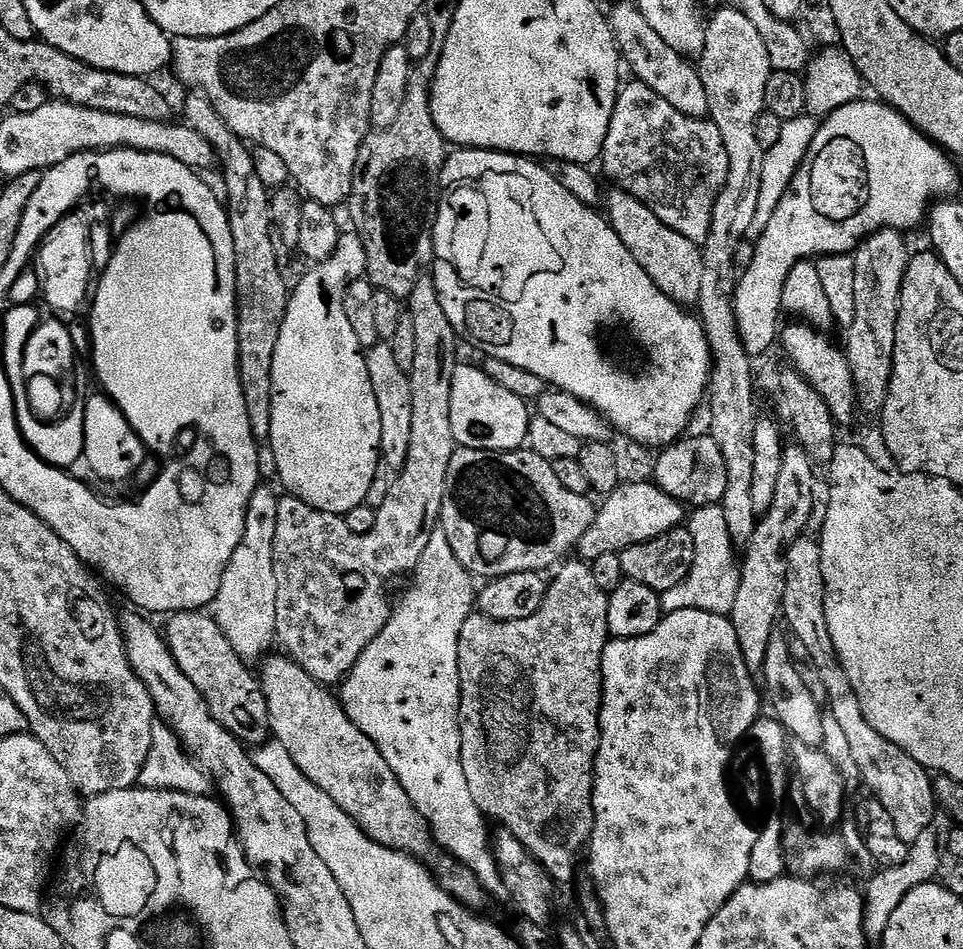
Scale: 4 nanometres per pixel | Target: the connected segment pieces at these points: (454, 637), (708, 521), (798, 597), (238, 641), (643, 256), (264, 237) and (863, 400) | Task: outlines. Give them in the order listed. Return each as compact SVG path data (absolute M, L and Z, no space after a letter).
M438 526L422 550L415 571L416 585L404 596L404 605L393 611L386 622L382 634L366 646L362 658L348 672L342 681L338 699L345 708L355 710L364 708L364 716L372 720L370 735L374 746L390 762L390 770L402 782L402 790L410 794L410 802L424 816L424 821L432 829L437 841L460 840L460 863L476 873L481 884L499 885L500 866L496 863L493 849L490 847L489 825L486 817L478 810L478 802L470 794L466 783L466 773L462 771L462 754L460 753L460 675L458 674L458 638L462 634L462 622L473 615L478 604L478 588L471 572L467 572L454 555L450 541Z
M719 504L697 508L687 517L686 526L690 530L690 538L694 538L694 566L690 566L690 574L686 574L674 590L661 595L660 607L665 613L706 610L728 616L734 606L734 597L738 595L740 564L738 549L732 543L730 530L726 530L726 514L722 514Z
M801 538L795 540L786 554L786 594L782 609L783 623L788 623L787 631L794 637L795 643L804 647L806 660L818 670L818 678L822 678L822 686L826 686L826 708L841 726L850 745L850 755L854 757L854 766L858 766L858 774L862 784L869 788L871 799L882 802L884 809L894 821L902 842L908 845L919 838L922 830L932 821L938 810L936 795L932 789L934 780L928 769L923 768L906 750L894 746L870 722L866 722L866 714L862 714L862 706L858 702L858 694L854 694L854 686L850 686L850 678L846 678L846 670L834 650L834 638L830 638L830 626L826 626L826 594L822 578L822 554L820 545L815 539Z
M272 486L254 490L250 504L246 506L242 542L238 542L238 550L234 550L234 558L230 558L222 574L222 586L214 601L214 619L222 634L226 634L226 642L230 642L234 654L246 662L263 661L277 643L278 578L274 578L274 533L278 527L280 496L275 490Z
M613 187L611 191L612 193L609 196L607 193L606 196L606 219L618 234L618 238L622 238L622 246L626 246L630 254L634 254L634 262L638 262L638 266L642 266L642 270L650 274L662 294L666 294L681 306L695 305L702 274L701 245L690 242L690 238L682 238L678 230L670 230L670 226L666 226L666 222L662 222L662 218L658 218L654 210L638 202L638 198L634 198L630 193L617 187Z
M188 94L184 100L184 116L182 123L190 126L190 130L198 130L206 142L216 150L219 171L224 173L227 192L230 198L227 202L230 234L234 238L234 254L236 255L236 325L238 326L238 370L242 382L242 394L246 397L246 414L250 414L250 430L257 441L268 440L270 434L270 414L272 413L272 371L274 370L274 349L278 346L278 334L282 334L282 322L286 318L290 284L284 281L282 266L274 254L272 237L272 215L270 214L270 190L258 178L258 170L254 170L252 148L240 139L226 122L222 122L222 114L214 110L214 106L202 95Z
M882 228L861 242L854 253L854 322L846 330L846 355L861 413L883 413L892 377L902 282L910 259L908 244L895 228Z

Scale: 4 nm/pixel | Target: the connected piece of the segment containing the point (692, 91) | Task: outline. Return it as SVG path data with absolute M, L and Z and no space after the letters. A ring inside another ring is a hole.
M635 3L616 4L612 12L607 13L607 17L627 71L629 68L639 83L650 86L650 90L654 90L658 98L670 102L674 110L682 110L682 114L690 118L705 119L708 116L708 99L706 86L702 86L697 65L670 50L670 46L666 46L662 38L658 38L658 33L651 28L650 22L646 22L646 18Z

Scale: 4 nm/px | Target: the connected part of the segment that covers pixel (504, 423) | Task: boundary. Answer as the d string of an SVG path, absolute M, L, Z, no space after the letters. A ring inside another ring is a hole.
M457 363L452 372L452 389L450 390L450 426L454 426L454 438L462 448L473 448L483 452L514 452L525 447L528 438L529 405L516 394L500 386L494 378L484 372L483 367L472 364Z

